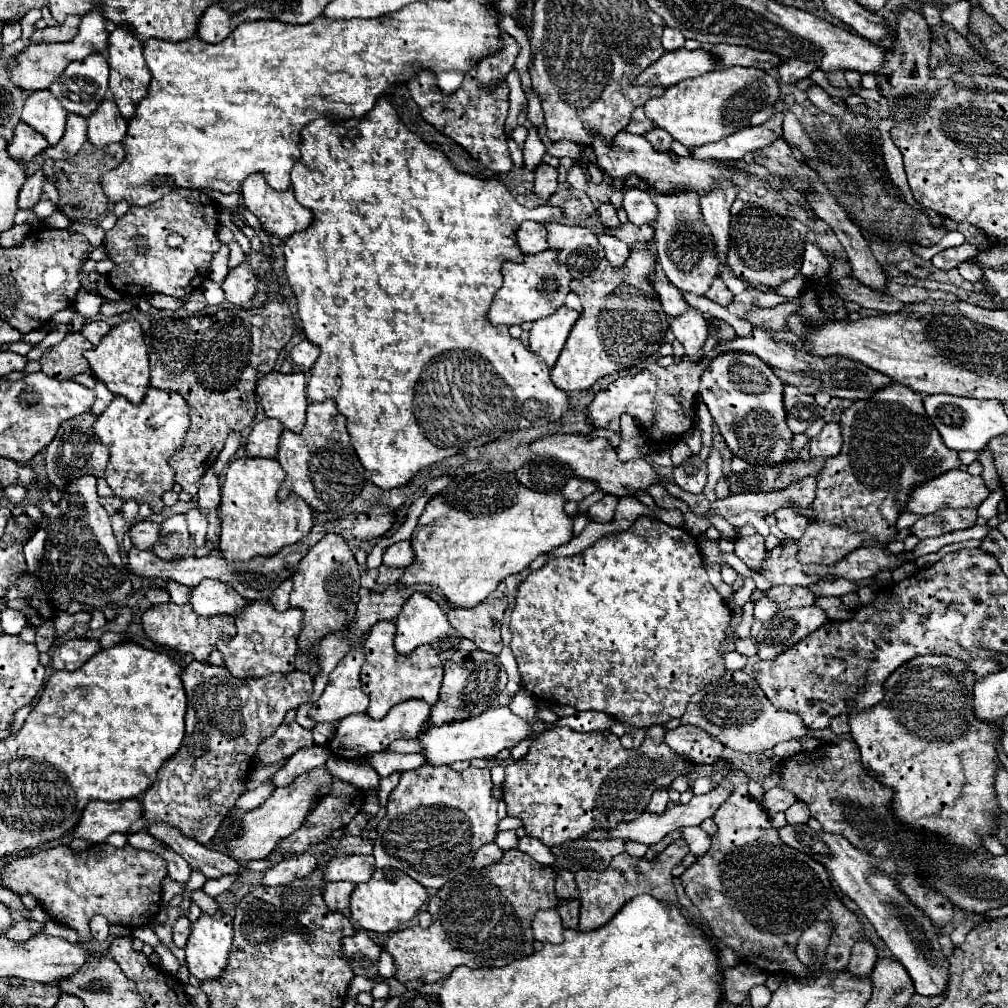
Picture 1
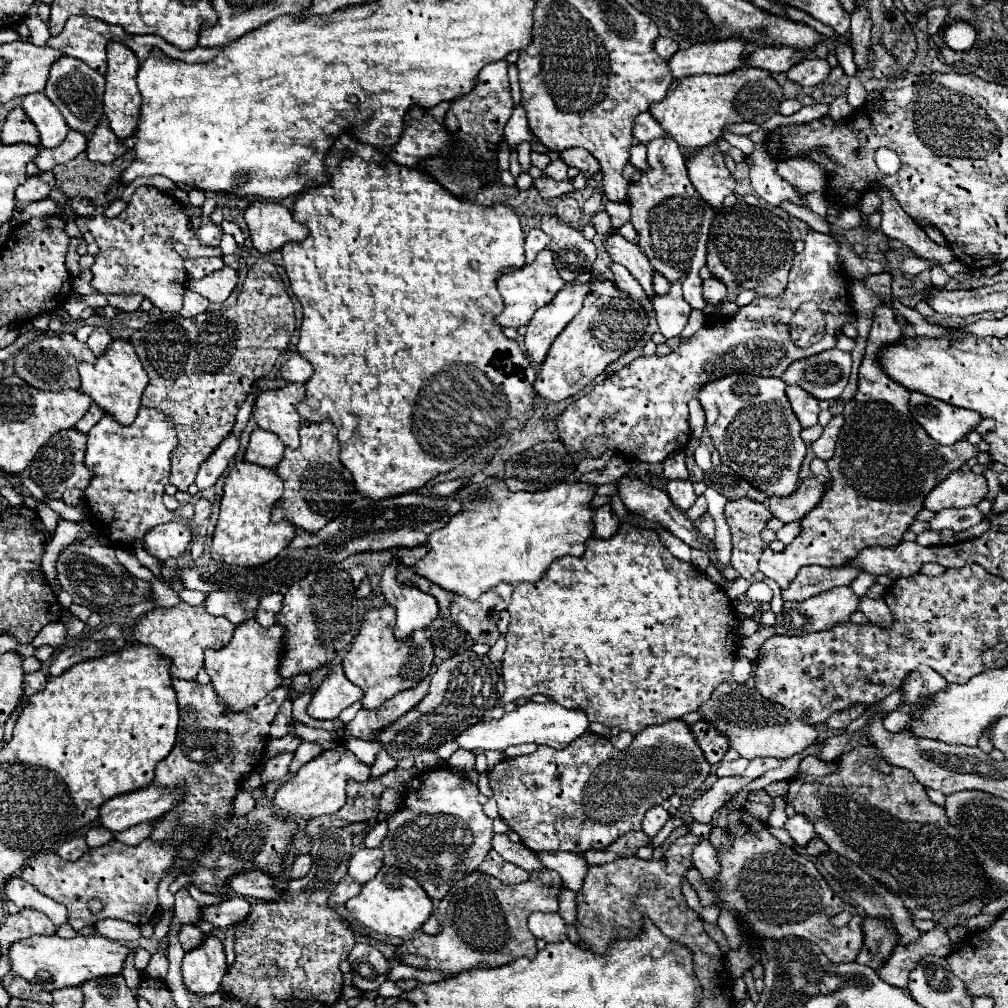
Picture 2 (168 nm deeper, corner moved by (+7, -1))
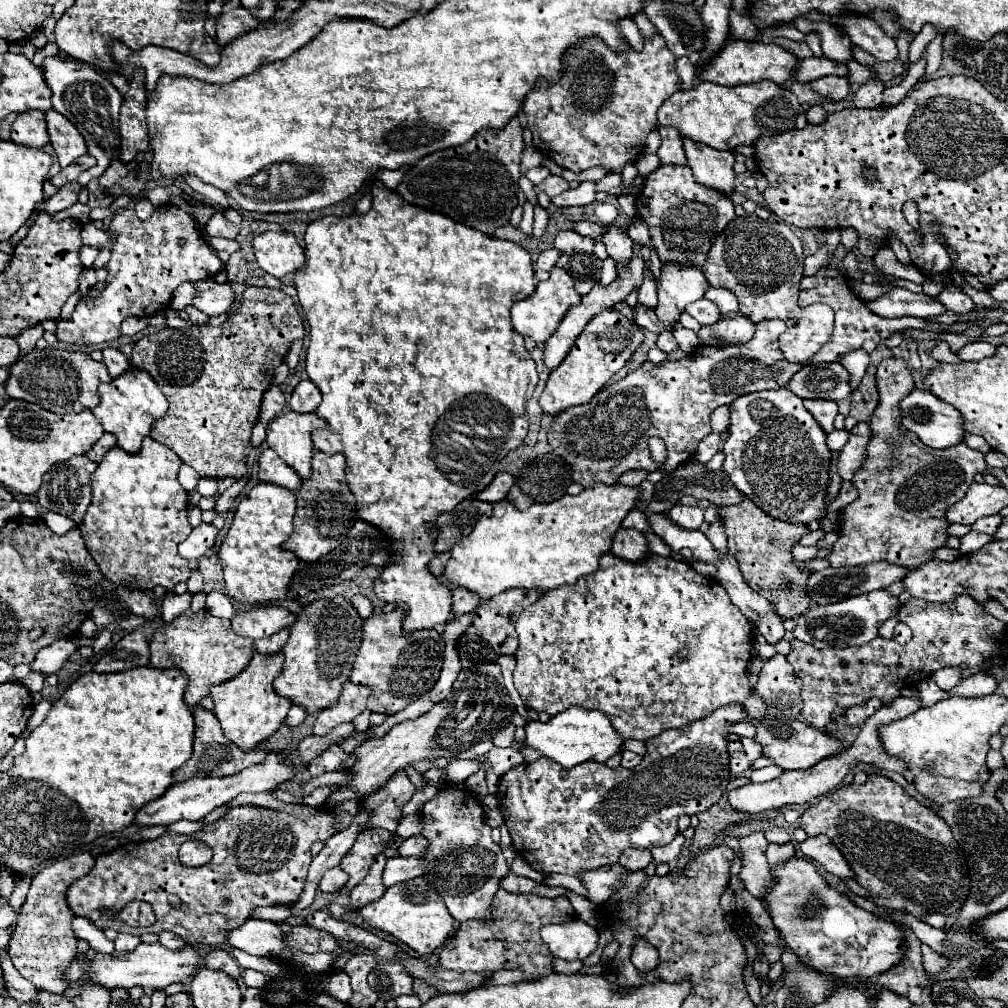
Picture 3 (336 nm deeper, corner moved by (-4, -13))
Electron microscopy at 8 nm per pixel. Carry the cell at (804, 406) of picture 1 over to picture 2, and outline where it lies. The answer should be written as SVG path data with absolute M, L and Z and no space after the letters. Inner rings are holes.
M786 387L786 395L792 403L792 409L800 421L800 425L806 429L806 427L812 427L818 423L818 413L820 413L820 407L818 407L818 399L808 395L802 387Z

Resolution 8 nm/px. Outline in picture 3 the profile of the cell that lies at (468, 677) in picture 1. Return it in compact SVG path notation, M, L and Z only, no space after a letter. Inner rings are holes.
M485 663L481 667L471 667L471 669L463 669L457 677L457 683L453 685L453 691L447 699L439 701L433 705L431 711L423 713L421 717L417 717L415 721L407 721L401 725L395 725L385 737L381 739L367 739L363 741L355 751L355 765L341 769L347 775L347 783L345 785L337 785L337 791L343 789L351 789L363 797L373 795L375 791L379 791L387 779L397 773L399 769L403 769L409 763L415 761L435 761L439 757L455 757L463 751L467 751L469 747L473 747L479 741L487 741L493 739L495 733L503 727L507 727L511 723L511 699L507 695L507 689L503 685L503 675L501 675L501 667L497 663Z

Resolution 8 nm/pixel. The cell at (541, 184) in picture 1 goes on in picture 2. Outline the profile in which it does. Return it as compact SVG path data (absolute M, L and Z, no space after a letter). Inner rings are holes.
M542 175L540 179L534 181L534 187L538 189L538 193L544 197L544 199L554 199L554 197L562 197L570 191L574 191L574 185L570 179L566 181L554 181L554 179L548 179L546 175Z

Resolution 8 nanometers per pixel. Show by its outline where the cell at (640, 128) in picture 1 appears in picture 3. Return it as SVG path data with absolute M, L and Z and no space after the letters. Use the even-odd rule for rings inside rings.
M659 127L661 133L661 147L657 151L657 157L661 163L677 163L685 165L685 149L683 149L683 137L675 127Z

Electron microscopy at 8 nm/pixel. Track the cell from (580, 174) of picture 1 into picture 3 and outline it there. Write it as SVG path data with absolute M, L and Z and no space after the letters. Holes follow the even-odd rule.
M549 175L543 183L535 185L535 193L539 191L545 191L549 197L555 197L555 195L561 195L563 191L569 189L569 183L563 179L563 177L557 177L557 175Z

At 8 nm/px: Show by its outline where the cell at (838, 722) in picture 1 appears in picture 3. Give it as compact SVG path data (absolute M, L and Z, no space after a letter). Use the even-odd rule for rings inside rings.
M869 699L867 703L863 703L863 705L853 707L851 711L847 711L847 723L849 723L851 727L857 727L857 725L861 725L867 717L871 717L879 707L881 707L879 699Z

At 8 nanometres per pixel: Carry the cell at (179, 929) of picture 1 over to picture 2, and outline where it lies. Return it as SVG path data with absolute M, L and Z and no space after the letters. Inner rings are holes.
M186 925L186 927L182 927L182 931L180 931L180 943L182 943L184 951L196 949L196 947L204 941L204 937L206 937L206 935L204 935L196 925Z

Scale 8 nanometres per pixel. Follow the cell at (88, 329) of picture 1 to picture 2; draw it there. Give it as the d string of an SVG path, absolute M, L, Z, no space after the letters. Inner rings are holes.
M98 327L98 329L94 329L92 333L90 333L90 337L88 337L88 347L90 347L90 351L96 355L96 357L100 357L106 349L108 349L108 345L112 343L112 337L108 335L108 331L104 329L104 327Z

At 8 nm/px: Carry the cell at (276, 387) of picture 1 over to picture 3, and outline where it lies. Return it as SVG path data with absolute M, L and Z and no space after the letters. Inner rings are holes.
M287 411L267 425L267 445L293 467L301 479L311 475L311 455L313 455L313 429L325 429L327 421L317 413L297 413Z

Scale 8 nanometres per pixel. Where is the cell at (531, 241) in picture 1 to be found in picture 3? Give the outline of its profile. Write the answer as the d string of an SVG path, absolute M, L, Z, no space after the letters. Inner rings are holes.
M545 249L539 253L539 257L535 261L535 279L537 281L545 281L549 277L549 271L555 265L555 261L559 259L559 255L561 255L561 251L555 251L555 249Z

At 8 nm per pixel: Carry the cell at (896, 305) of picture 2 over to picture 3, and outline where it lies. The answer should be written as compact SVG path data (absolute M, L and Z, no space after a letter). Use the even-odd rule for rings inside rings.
M971 341L965 347L961 347L955 353L961 361L979 361L979 359L987 359L991 355L995 355L995 345L987 343L987 341Z

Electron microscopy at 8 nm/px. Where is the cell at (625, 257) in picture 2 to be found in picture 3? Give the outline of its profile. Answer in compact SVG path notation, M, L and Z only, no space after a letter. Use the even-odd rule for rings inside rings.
M607 227L605 237L601 241L605 243L607 253L615 261L615 265L627 269L633 259L633 241L629 239L629 235L617 227Z

